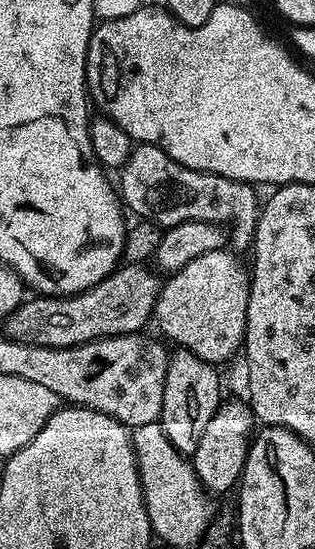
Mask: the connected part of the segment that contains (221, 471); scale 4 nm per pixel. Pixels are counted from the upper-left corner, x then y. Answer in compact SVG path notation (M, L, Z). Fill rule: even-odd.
M228 399L217 409L216 414L207 422L203 437L199 438L199 444L191 457L196 476L207 492L216 496L229 490L231 492L238 485L254 432L253 412L244 399Z

